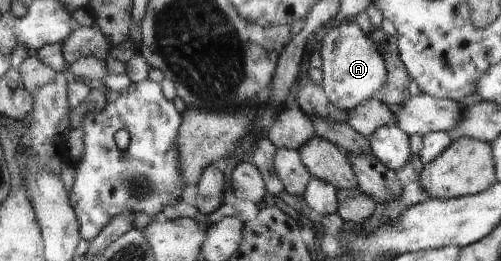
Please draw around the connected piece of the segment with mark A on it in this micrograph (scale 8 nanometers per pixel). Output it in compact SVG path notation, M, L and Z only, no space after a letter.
M346 23L326 29L327 33L319 51L322 55L323 71L321 86L337 108L349 112L361 106L366 100L377 98L380 88L386 81L384 62L374 44L364 36L364 32L356 24Z

